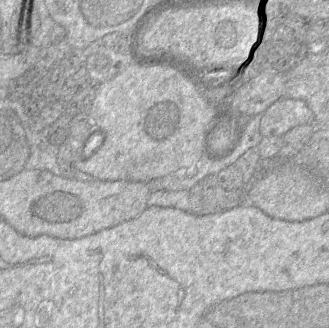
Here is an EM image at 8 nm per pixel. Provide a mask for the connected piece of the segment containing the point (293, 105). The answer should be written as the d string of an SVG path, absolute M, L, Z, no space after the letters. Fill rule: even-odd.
M282 98L261 114L260 132L266 138L282 137L297 126L313 122L313 112L303 100Z

